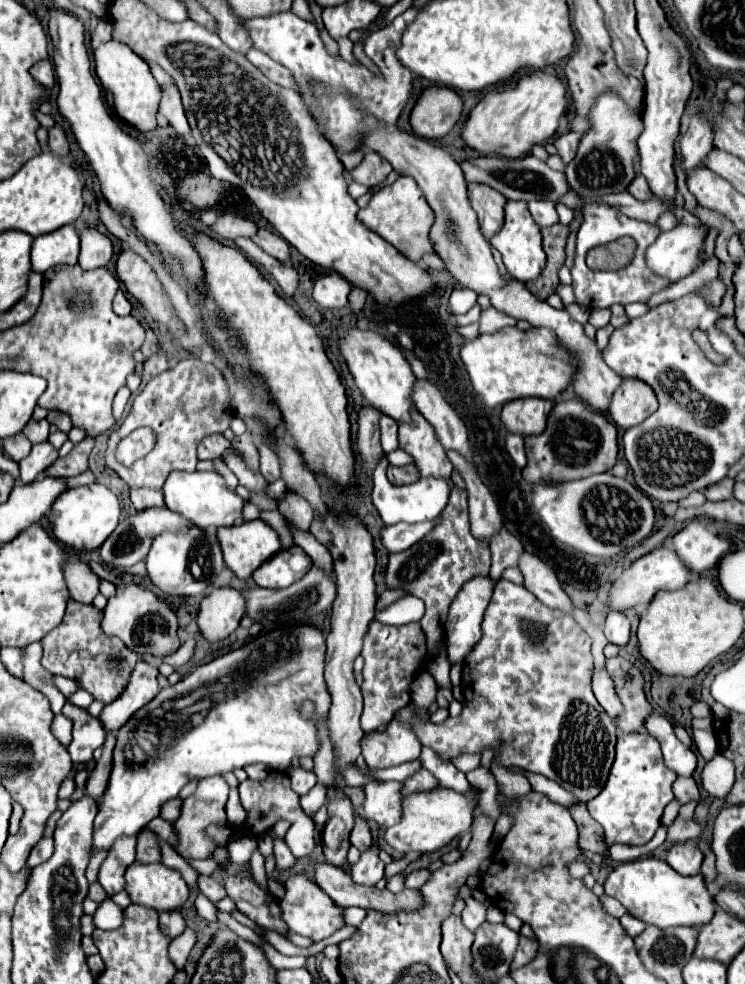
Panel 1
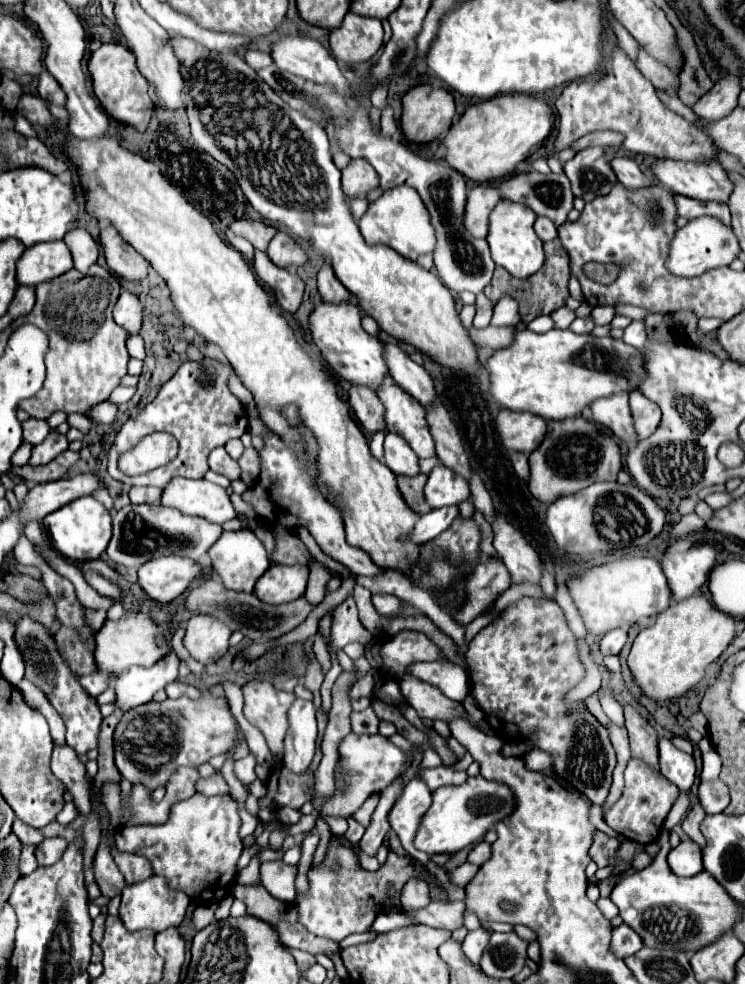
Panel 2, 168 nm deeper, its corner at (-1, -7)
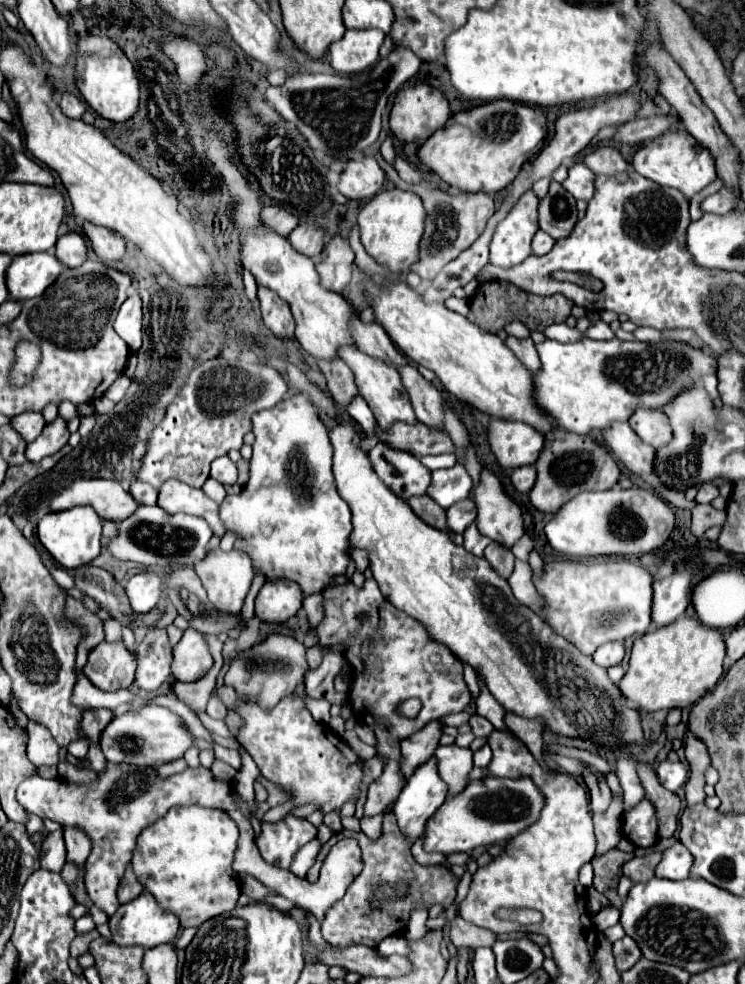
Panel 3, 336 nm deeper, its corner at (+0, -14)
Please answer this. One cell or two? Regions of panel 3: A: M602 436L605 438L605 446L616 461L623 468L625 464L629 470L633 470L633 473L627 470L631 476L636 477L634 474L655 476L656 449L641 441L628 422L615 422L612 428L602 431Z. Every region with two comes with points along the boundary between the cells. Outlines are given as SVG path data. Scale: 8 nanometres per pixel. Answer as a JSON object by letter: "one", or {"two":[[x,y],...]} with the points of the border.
{"A":"one"}

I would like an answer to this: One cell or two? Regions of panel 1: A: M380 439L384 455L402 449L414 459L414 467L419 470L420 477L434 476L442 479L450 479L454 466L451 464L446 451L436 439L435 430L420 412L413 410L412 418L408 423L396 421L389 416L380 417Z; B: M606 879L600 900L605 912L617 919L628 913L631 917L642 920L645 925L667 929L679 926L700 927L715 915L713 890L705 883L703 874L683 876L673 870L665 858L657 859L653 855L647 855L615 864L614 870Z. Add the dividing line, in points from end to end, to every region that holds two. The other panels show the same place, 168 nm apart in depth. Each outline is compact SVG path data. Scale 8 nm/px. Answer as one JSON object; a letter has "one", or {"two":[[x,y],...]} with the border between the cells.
{"A":{"two":[[396,421],[397,438],[400,448]]},"B":{"two":[[604,894],[614,897],[627,912]]}}

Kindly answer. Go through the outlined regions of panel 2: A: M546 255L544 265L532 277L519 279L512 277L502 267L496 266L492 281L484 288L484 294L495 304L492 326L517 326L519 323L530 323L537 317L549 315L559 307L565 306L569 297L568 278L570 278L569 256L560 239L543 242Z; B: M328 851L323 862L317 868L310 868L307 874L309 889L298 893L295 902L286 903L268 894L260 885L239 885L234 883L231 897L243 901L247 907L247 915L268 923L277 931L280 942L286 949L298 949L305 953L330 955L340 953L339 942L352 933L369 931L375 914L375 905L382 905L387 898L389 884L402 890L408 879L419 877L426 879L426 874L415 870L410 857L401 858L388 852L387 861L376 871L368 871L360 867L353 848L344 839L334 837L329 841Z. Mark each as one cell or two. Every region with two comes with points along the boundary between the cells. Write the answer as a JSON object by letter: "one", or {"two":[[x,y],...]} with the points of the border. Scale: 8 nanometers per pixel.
{"A":{"two":[[495,304],[504,293],[511,294],[517,303],[521,320]]},"B":{"two":[[295,902],[296,920],[298,922],[313,934],[329,938],[337,943]]}}

